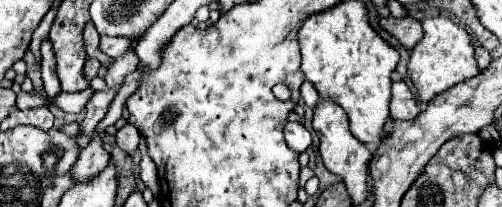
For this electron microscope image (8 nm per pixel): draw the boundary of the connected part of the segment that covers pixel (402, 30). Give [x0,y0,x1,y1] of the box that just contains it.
[379,16,423,50]

